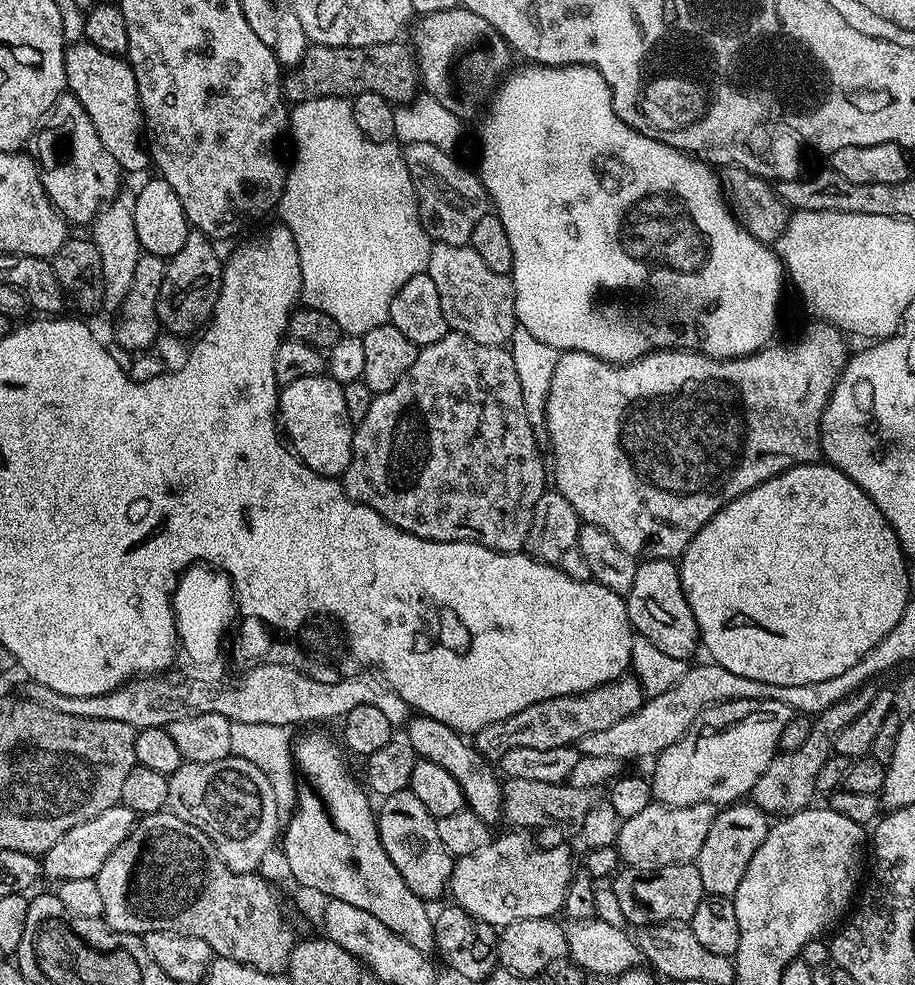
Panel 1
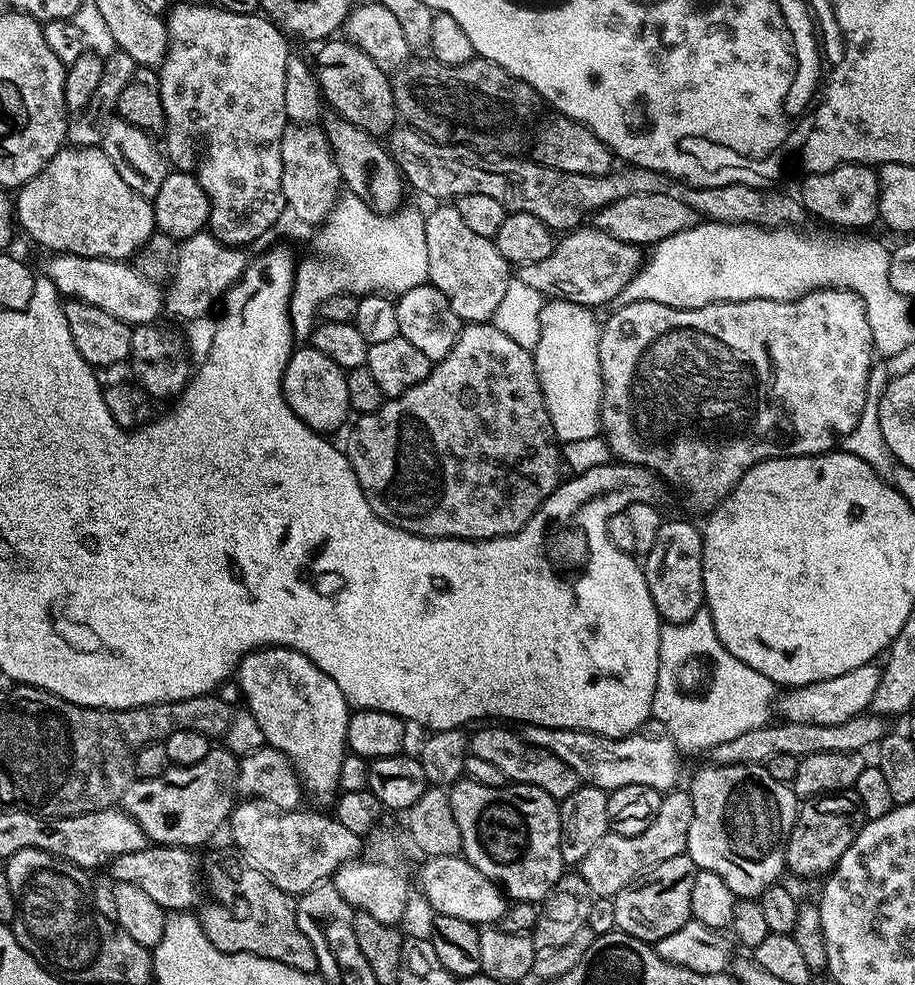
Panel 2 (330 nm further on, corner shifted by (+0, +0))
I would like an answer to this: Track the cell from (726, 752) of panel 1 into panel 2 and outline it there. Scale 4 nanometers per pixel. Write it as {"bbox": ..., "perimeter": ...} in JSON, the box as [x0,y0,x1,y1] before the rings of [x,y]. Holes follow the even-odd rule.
{"bbox":[778,662,881,726],"perimeter":[[[873,662],[858,666],[858,670],[850,670],[850,674],[842,674],[838,678],[826,678],[822,682],[805,684],[802,688],[787,689],[778,700],[779,715],[781,712],[787,723],[806,722],[810,726],[838,726],[838,722],[850,722],[850,718],[865,715],[871,709],[881,675],[881,665]]]}

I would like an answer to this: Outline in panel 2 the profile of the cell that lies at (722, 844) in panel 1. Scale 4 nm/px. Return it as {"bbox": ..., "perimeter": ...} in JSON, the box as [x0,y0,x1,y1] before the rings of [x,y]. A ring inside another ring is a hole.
{"bbox":[686,762,798,900],"perimeter":[[[711,762],[705,764],[705,768],[700,768],[693,774],[692,785],[690,785],[692,801],[694,802],[694,822],[690,822],[690,834],[688,835],[688,850],[686,855],[696,863],[699,871],[718,874],[718,878],[722,878],[722,882],[726,882],[726,886],[730,886],[732,893],[740,900],[757,899],[769,886],[777,883],[783,877],[780,875],[785,875],[786,850],[788,849],[788,839],[792,833],[792,828],[796,824],[798,797],[789,785],[770,778],[767,767],[758,764],[713,764]]]}

